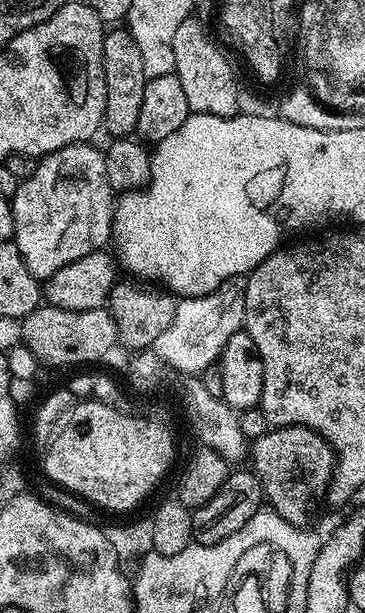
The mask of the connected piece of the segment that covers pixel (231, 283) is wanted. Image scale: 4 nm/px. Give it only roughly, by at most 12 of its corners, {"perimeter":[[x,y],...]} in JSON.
{"perimeter":[[247,277],[180,298],[150,347],[200,376],[244,325]]}

